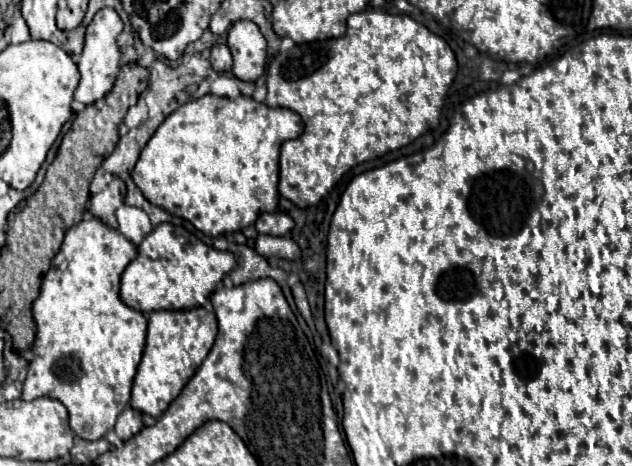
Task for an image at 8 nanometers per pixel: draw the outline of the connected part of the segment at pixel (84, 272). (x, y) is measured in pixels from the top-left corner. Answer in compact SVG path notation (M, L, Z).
M92 218L92 220L82 220L80 224L72 226L68 232L66 232L66 238L62 242L62 248L60 252L52 258L52 264L50 264L50 270L46 272L44 280L42 280L42 288L40 288L40 294L38 298L34 300L34 318L36 318L36 326L38 326L38 332L36 332L36 342L32 346L32 352L34 352L34 360L30 362L28 366L28 376L24 380L24 388L22 388L22 398L24 400L34 400L34 398L54 398L54 400L60 400L68 414L70 414L70 428L84 440L100 440L106 432L110 432L116 424L116 418L118 414L128 406L128 400L130 400L130 388L132 388L132 380L134 380L134 374L136 374L136 368L138 368L138 362L142 358L142 350L144 350L144 340L146 340L146 318L142 312L134 310L134 308L128 308L122 300L120 300L120 276L124 272L124 268L128 266L130 260L136 258L136 246L124 238L118 230L114 228L108 228L106 224L102 224L100 220Z

